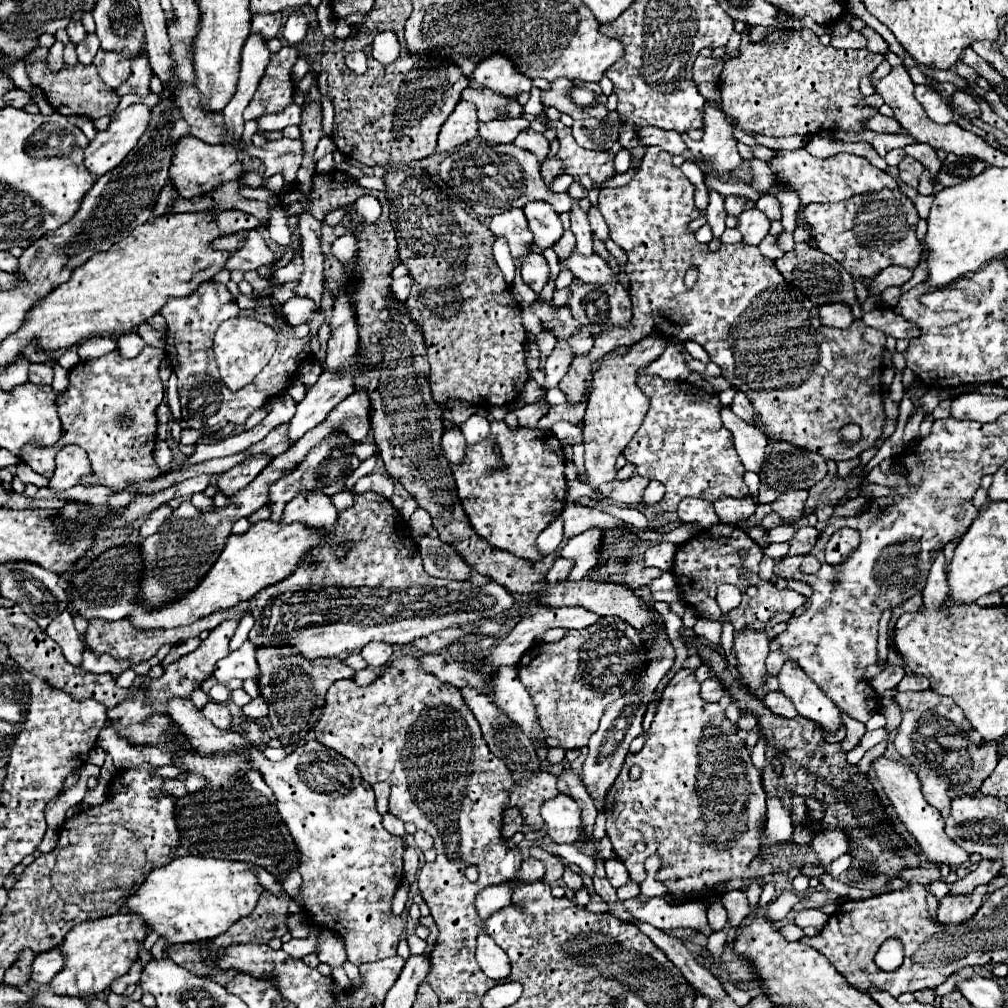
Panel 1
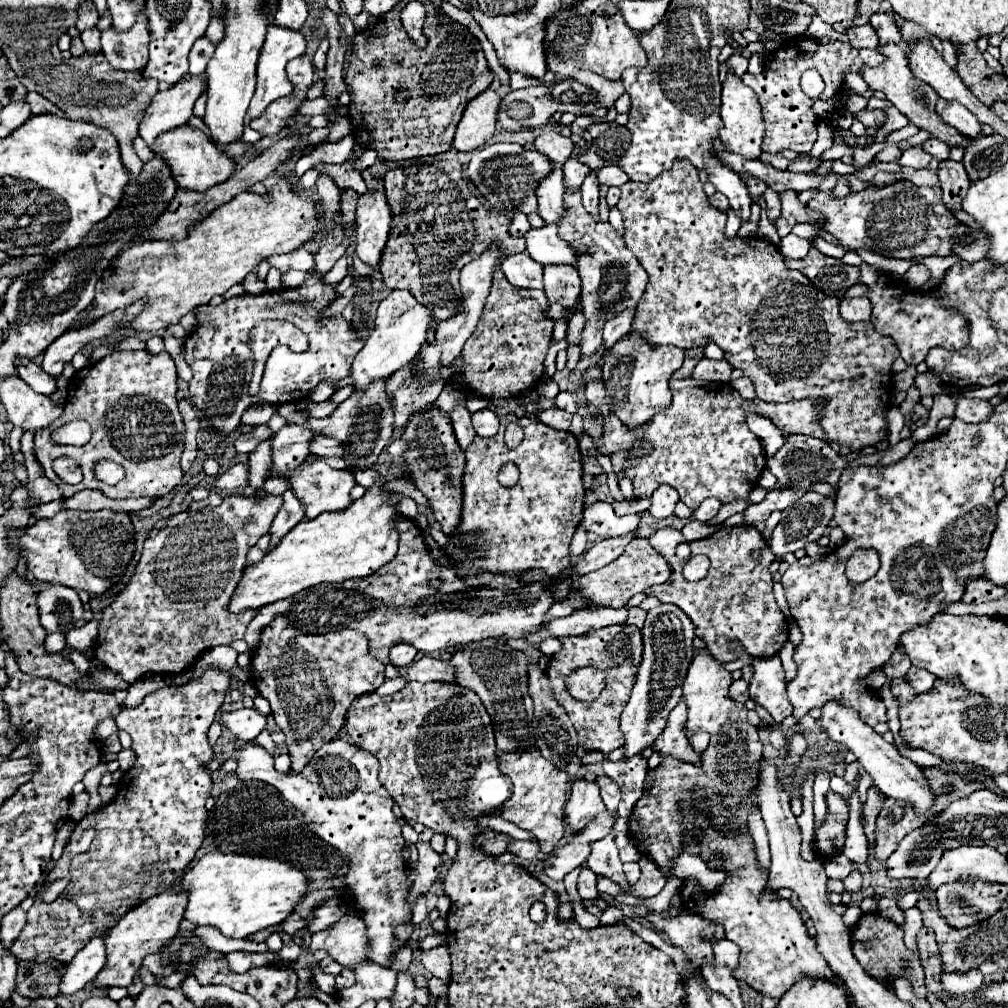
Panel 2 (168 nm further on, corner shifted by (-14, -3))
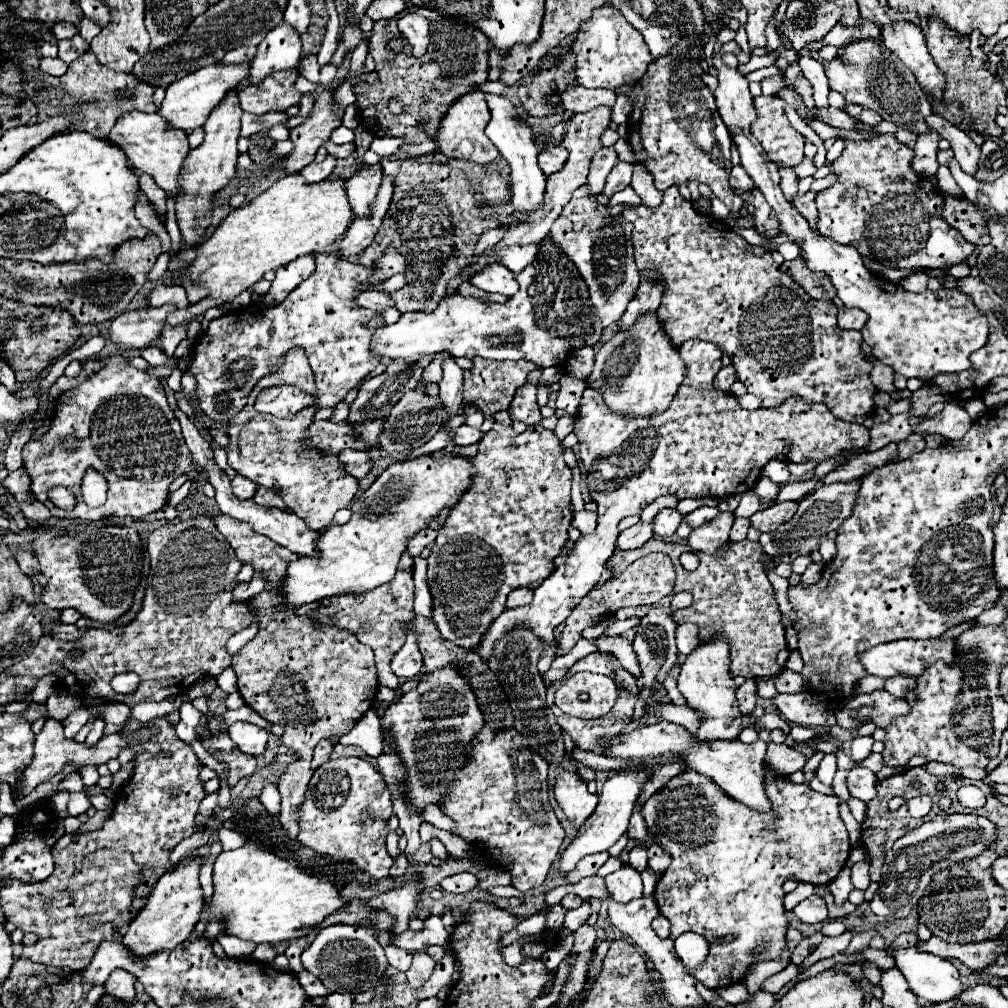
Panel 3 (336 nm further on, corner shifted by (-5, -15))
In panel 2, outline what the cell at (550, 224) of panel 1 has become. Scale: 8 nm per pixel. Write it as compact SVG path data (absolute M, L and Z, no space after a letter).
M554 166L552 176L548 180L540 180L540 188L536 188L538 198L538 214L548 222L558 222L564 212L564 182L562 182L562 168Z

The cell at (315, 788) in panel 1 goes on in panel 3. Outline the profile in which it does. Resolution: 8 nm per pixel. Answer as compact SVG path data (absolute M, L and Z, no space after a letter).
M341 756L327 760L315 770L305 792L305 800L299 806L299 834L297 840L315 852L337 856L353 862L373 880L389 878L393 858L385 848L385 836L389 834L387 820L393 814L391 792L381 772L365 758Z

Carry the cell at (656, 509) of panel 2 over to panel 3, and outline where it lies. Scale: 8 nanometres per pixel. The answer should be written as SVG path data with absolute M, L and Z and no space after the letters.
M665 508L653 518L653 532L659 536L671 536L671 534L675 534L681 520L683 520L683 516L675 508Z

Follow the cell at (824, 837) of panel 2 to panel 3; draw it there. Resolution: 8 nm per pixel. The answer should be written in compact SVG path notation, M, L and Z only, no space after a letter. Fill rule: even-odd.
M691 770L671 778L643 806L647 830L655 834L657 844L661 844L673 858L671 866L663 872L655 888L657 906L671 922L671 938L677 938L687 930L705 936L709 942L715 936L733 936L729 944L711 944L707 962L695 970L687 970L711 990L743 980L749 968L759 962L781 960L781 952L787 948L785 932L789 928L783 908L783 882L787 878L795 878L799 882L817 882L819 886L829 884L841 872L851 852L847 830L839 816L837 796L819 794L805 784L791 784L785 780L785 776L775 772L765 772L765 776L767 796L771 796L771 804L775 804L777 810L775 820L769 822L767 816L759 816L759 812L751 812L747 806L729 798L711 778ZM775 832L779 832L779 840L775 840ZM727 974L739 976L727 978Z

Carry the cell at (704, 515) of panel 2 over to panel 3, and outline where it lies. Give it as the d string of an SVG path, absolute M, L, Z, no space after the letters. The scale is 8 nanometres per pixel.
M701 506L701 508L693 510L691 514L687 514L687 516L685 516L685 522L687 522L691 528L699 528L699 526L711 522L717 514L719 514L719 508L713 508L713 506Z

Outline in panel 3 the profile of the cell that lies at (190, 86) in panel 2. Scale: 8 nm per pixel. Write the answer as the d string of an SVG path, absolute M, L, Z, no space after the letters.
M213 64L213 66L205 66L199 68L193 74L187 74L185 78L177 80L175 84L169 84L165 90L165 100L159 106L157 114L161 114L167 122L169 128L175 130L193 130L205 124L211 108L215 108L215 104L231 90L237 88L245 78L247 78L247 68L249 64L235 64L235 66L227 66L227 64Z

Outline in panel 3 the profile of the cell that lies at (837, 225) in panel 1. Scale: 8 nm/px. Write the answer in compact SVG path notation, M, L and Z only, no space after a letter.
M879 134L871 136L867 140L859 142L845 142L845 150L841 156L831 164L831 172L837 174L835 186L823 190L817 194L817 230L823 232L825 236L831 236L839 244L853 246L861 256L875 258L883 266L889 268L949 268L953 264L965 262L975 246L963 240L955 228L949 224L943 224L939 220L939 204L943 202L943 194L925 194L917 182L919 176L911 172L909 162L911 162L913 150L901 144L895 134Z

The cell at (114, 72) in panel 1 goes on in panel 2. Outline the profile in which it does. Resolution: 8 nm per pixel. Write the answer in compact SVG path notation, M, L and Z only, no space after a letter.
M142 12L128 32L116 32L112 26L102 32L102 54L116 70L142 70L148 62L150 26Z

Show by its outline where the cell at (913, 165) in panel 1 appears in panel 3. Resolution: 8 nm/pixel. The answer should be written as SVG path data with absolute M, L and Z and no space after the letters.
M931 130L927 134L921 134L915 142L915 156L911 160L911 170L919 176L931 176L937 172L939 162L937 162L937 142L939 136Z

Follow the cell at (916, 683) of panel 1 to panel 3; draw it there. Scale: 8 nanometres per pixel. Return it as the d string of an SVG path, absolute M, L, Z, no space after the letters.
M895 676L895 678L887 678L885 682L885 690L893 696L901 696L905 698L907 692L915 690L915 678L907 678L907 676Z

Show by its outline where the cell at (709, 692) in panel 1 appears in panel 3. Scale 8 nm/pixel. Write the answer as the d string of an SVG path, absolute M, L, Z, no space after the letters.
M745 680L745 684L739 686L735 694L737 694L739 712L741 712L741 714L751 714L753 708L755 708L755 698L757 698L757 692L755 692L755 680Z

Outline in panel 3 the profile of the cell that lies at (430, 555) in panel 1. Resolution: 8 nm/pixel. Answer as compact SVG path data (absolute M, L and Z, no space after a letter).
M517 588L517 590L513 590L507 596L507 606L509 608L517 608L517 606L523 606L523 604L529 604L531 596L533 596L533 590L529 590L529 588Z

